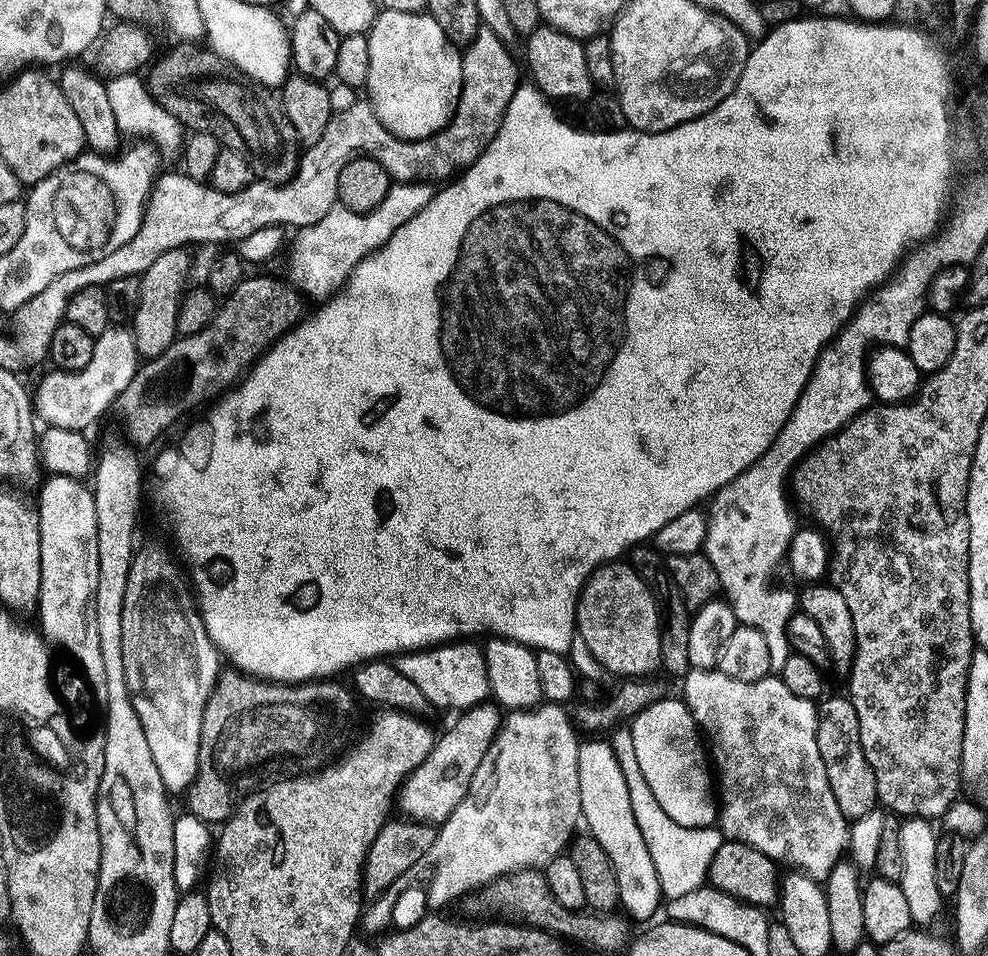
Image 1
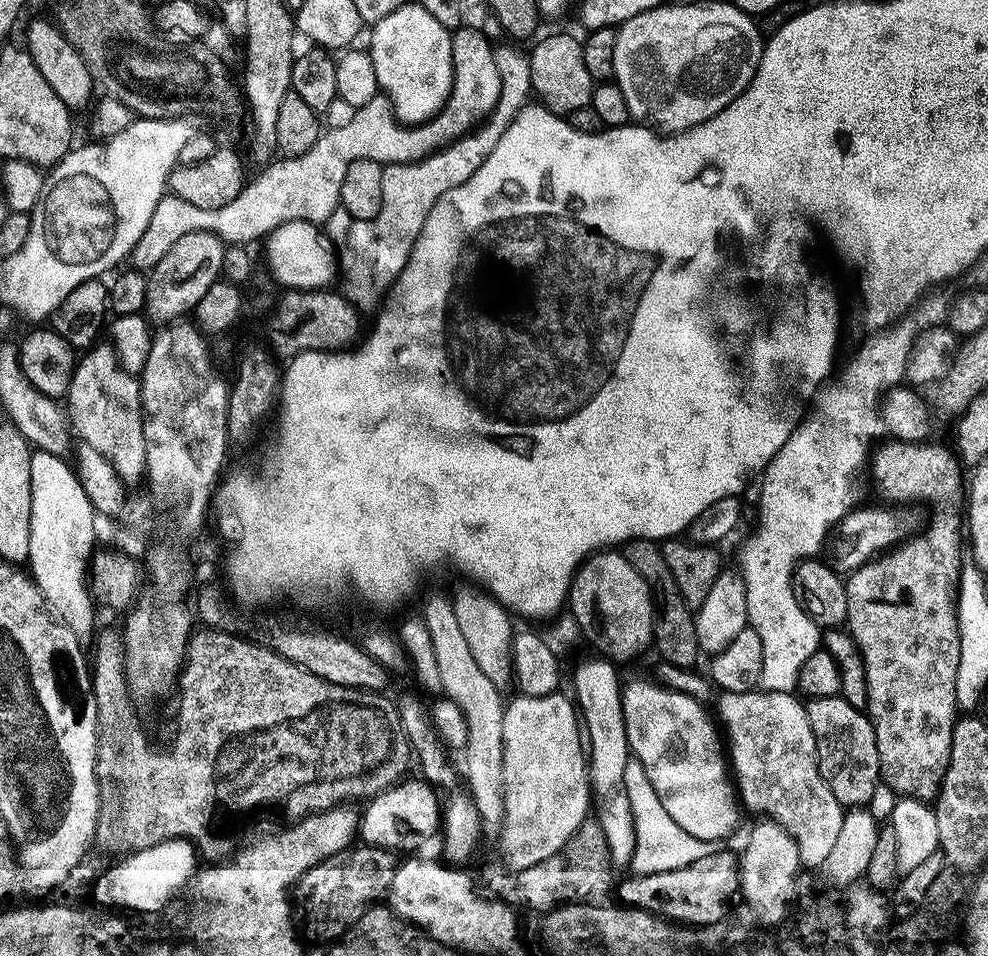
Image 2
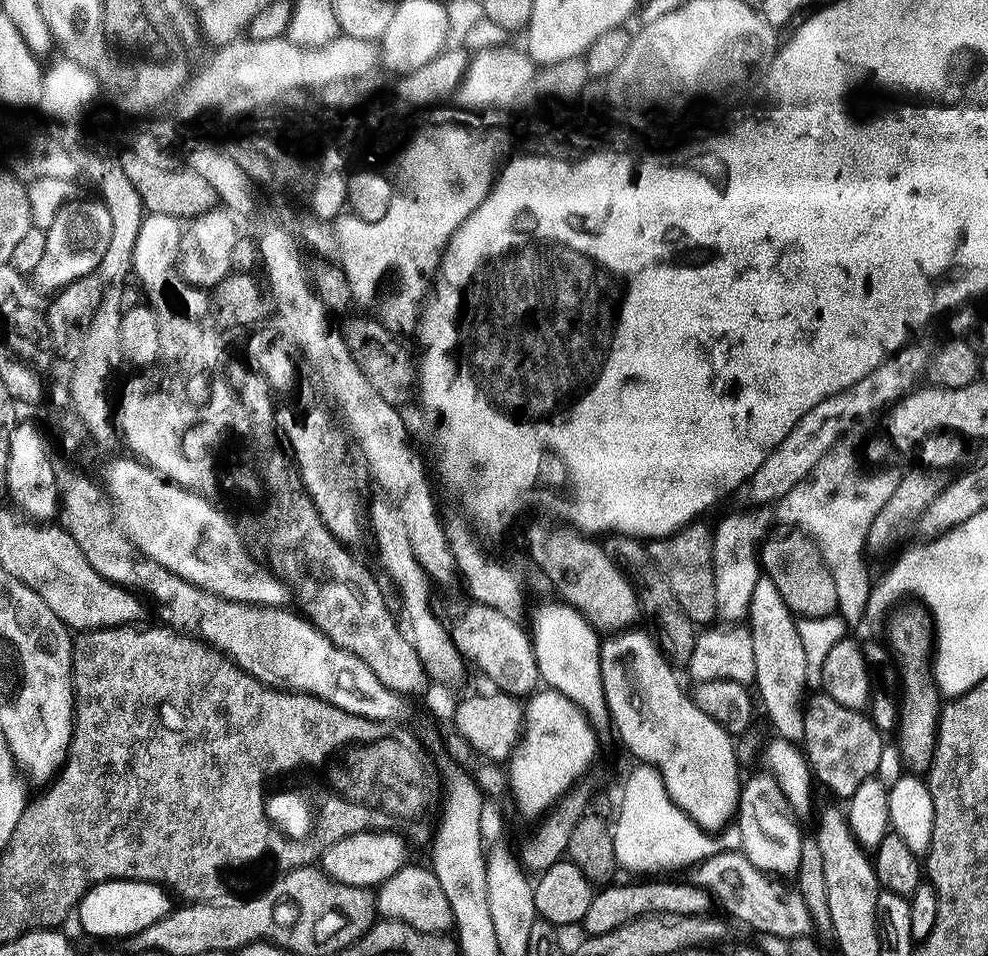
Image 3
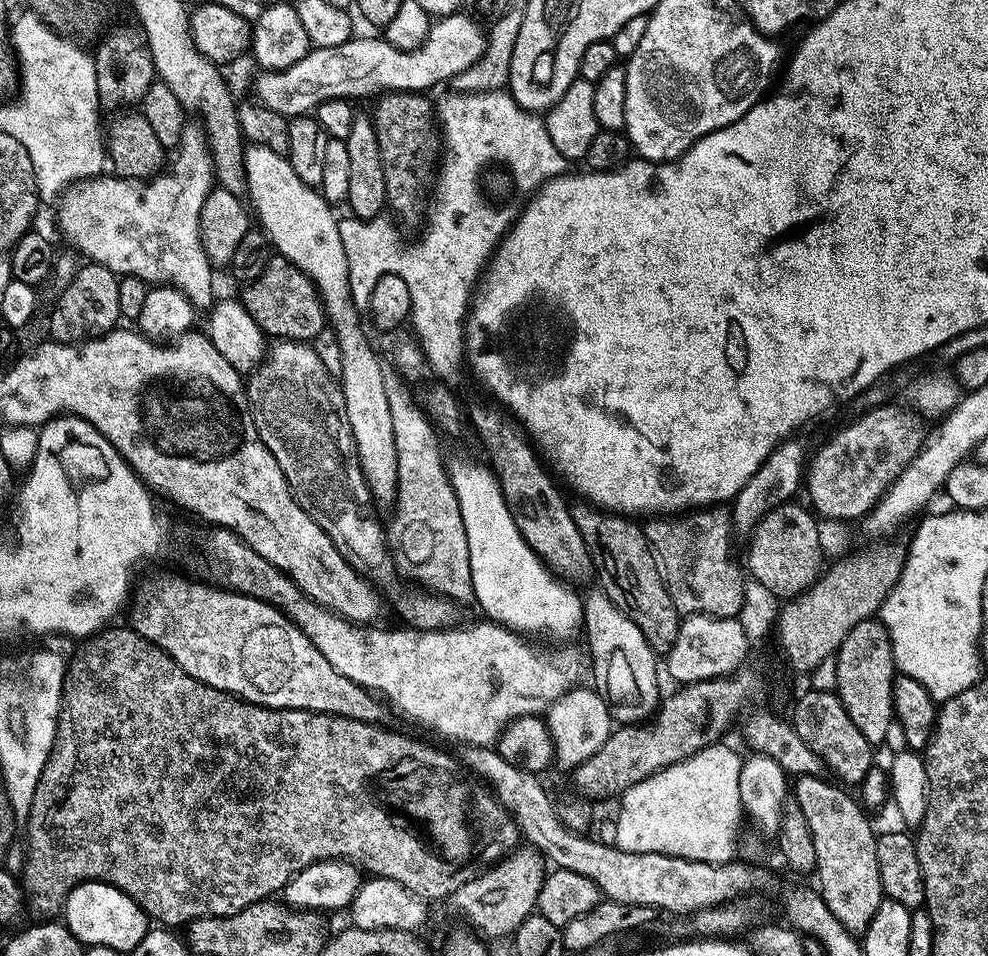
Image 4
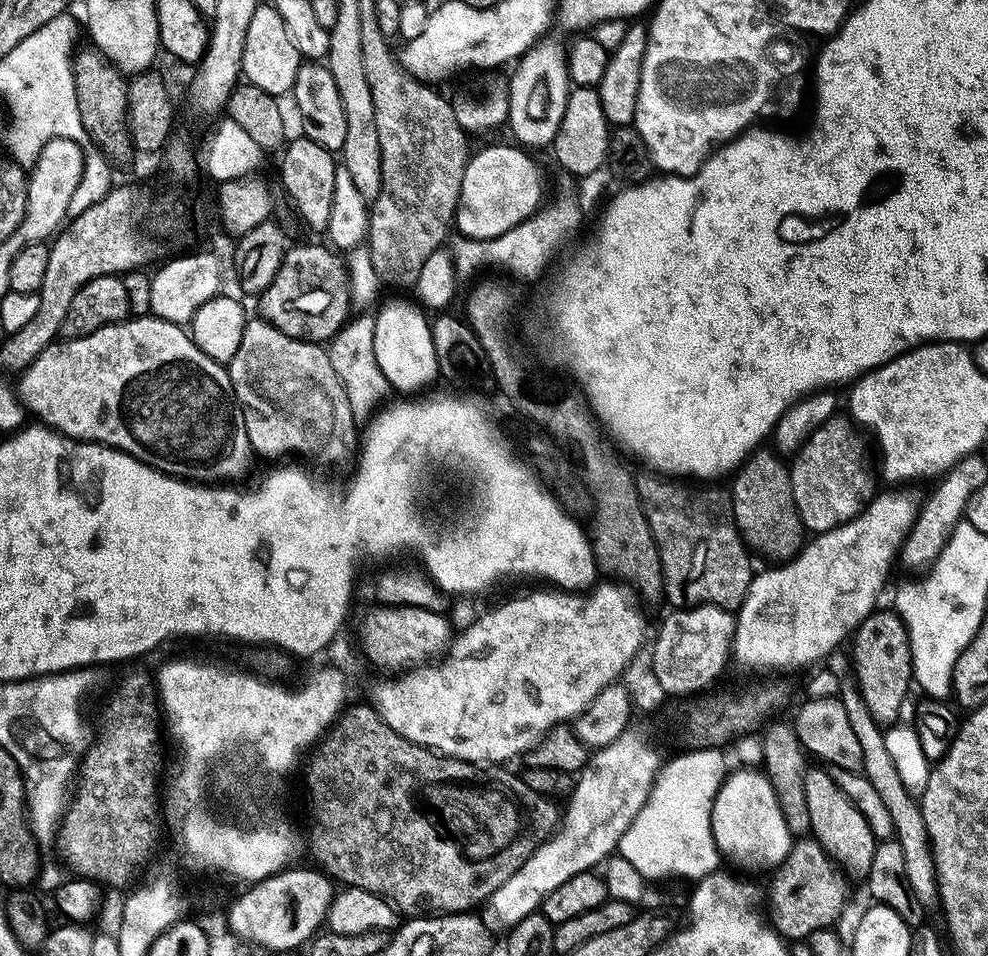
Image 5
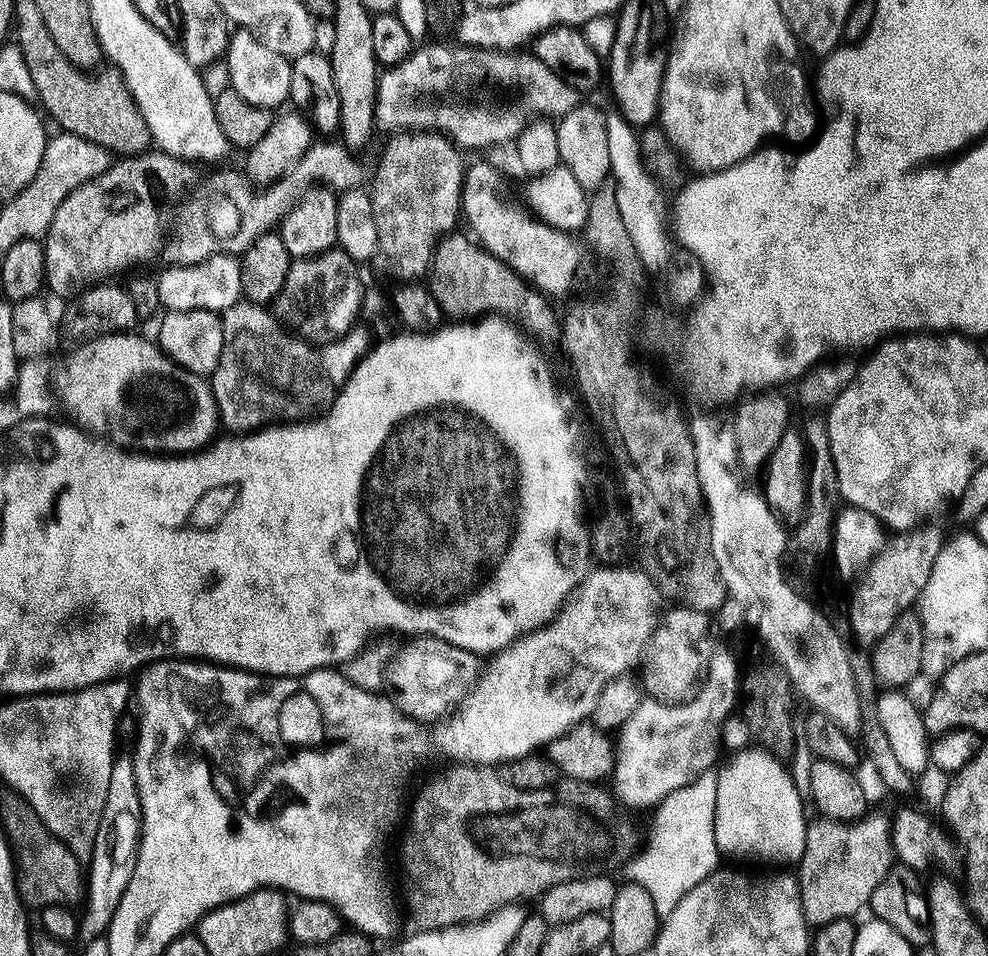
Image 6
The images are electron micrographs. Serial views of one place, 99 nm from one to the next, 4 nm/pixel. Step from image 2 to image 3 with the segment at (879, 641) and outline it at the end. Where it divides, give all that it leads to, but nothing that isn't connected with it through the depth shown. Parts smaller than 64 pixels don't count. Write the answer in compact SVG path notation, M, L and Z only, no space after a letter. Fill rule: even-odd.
M912 608L909 612L897 614L892 629L888 632L887 643L894 653L894 660L904 667L902 670L902 703L898 725L898 747L904 767L912 774L926 774L934 762L936 733L940 731L942 696L937 691L929 672L930 655L934 648L933 622L929 613ZM892 643L892 644L891 644ZM896 651L896 652L895 652ZM926 667L926 669L924 669Z

